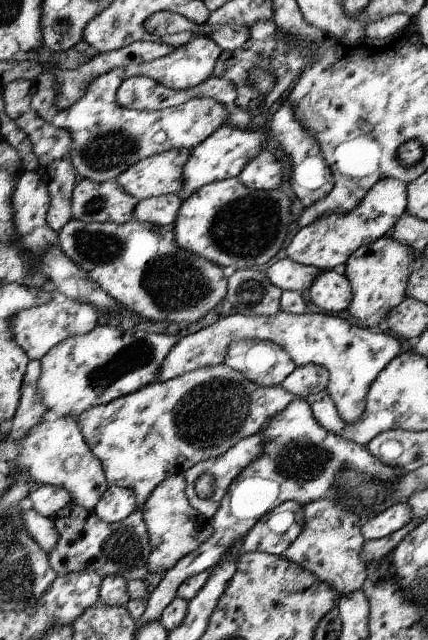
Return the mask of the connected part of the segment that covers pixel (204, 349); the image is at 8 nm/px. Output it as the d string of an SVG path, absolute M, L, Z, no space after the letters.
M283 310L271 316L231 313L215 324L180 338L180 342L165 359L161 375L157 375L155 382L164 382L197 368L223 364L225 353L229 351L229 343L233 343L233 339L269 340L288 351L297 366L317 364L328 368L327 391L333 405L337 407L339 417L347 425L361 419L362 411L365 411L365 402L368 401L369 387L383 373L385 367L401 353L399 341L391 337L391 334L387 335L383 330L371 333L371 330L352 325L339 315L311 311L293 314Z

